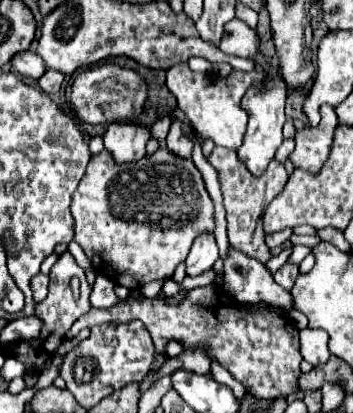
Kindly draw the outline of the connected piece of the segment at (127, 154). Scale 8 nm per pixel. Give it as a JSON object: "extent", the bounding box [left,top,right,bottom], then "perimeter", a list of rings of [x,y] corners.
{"extent":[103,123,151,163],"perimeter":[[[111,123],[103,135],[105,149],[113,153],[117,163],[131,163],[145,157],[145,145],[151,139],[151,129],[133,123]]]}

